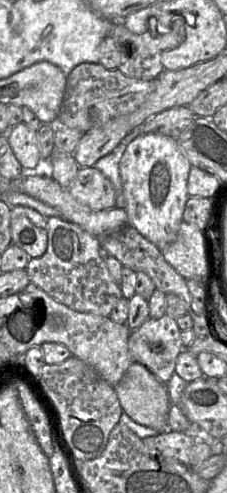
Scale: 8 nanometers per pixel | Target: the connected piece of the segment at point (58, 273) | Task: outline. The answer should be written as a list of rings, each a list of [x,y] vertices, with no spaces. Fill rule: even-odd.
[[[56,216],[47,218],[47,233],[46,252],[39,258],[31,258],[25,269],[30,282],[73,310],[109,317],[123,295],[99,254],[99,238]]]

